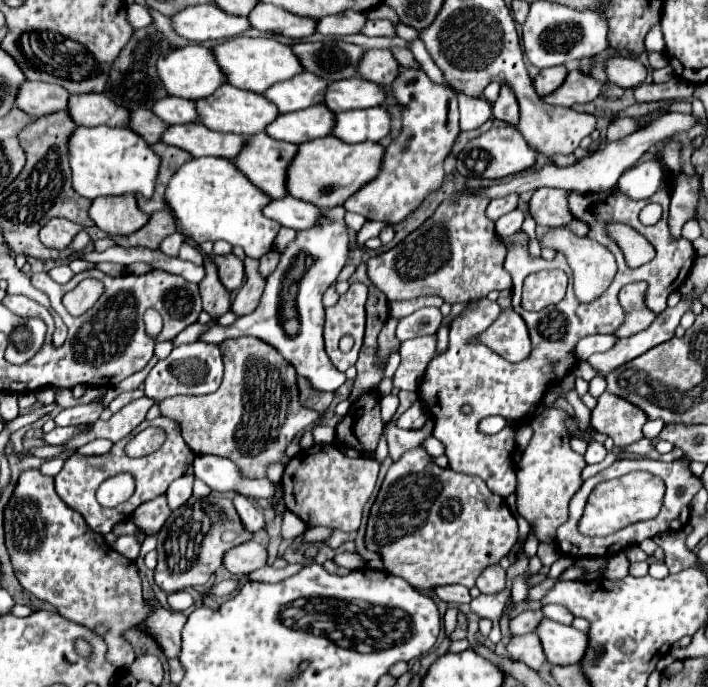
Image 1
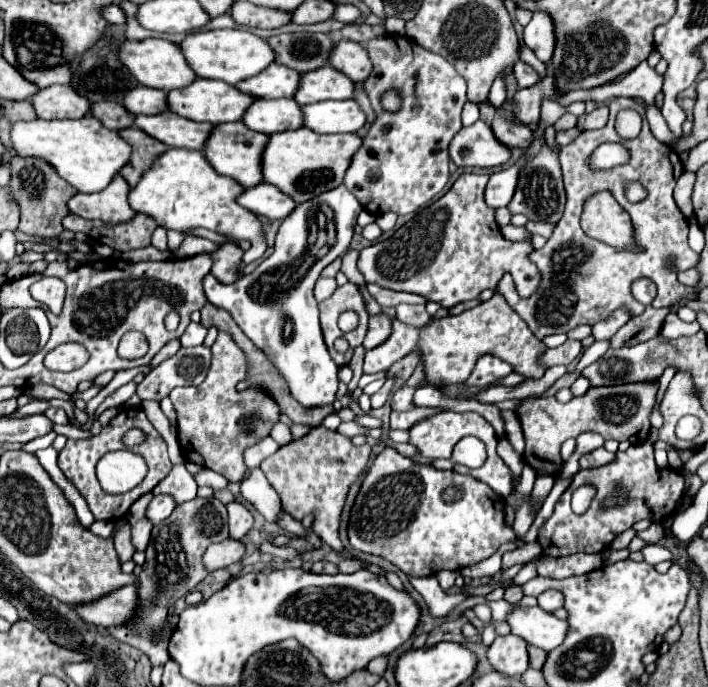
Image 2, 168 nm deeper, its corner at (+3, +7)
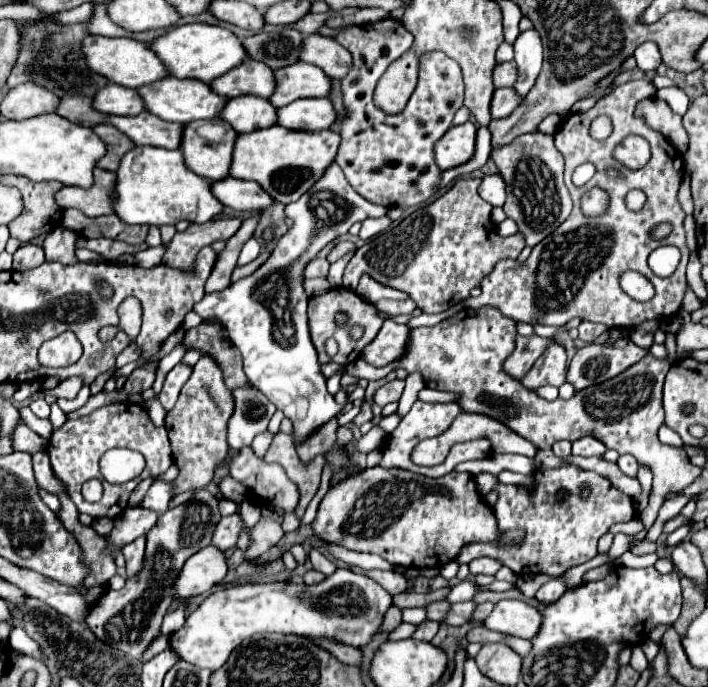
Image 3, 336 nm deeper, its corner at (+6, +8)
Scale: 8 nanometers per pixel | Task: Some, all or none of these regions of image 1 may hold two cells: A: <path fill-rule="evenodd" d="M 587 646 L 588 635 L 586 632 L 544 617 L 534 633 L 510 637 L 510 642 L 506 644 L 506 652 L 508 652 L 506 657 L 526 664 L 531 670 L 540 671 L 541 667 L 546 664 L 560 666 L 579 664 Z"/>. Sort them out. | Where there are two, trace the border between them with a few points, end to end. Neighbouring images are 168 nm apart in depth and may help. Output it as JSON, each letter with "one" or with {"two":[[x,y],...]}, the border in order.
{"A":{"two":[[534,632],[539,639],[547,663]]}}

